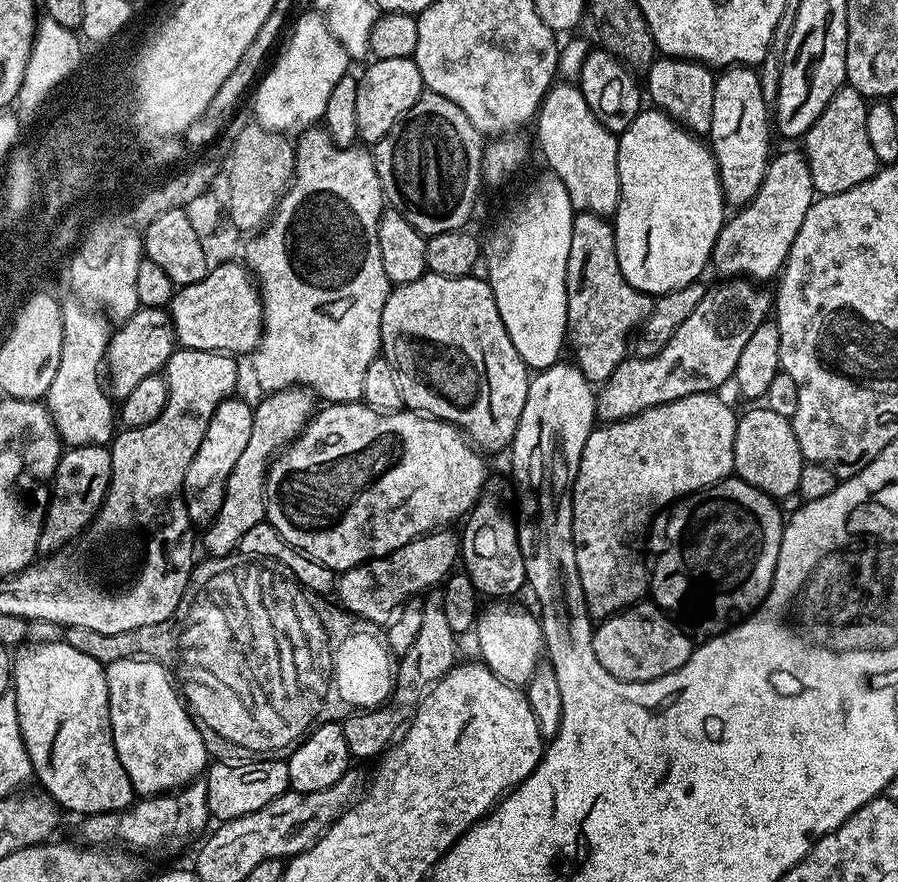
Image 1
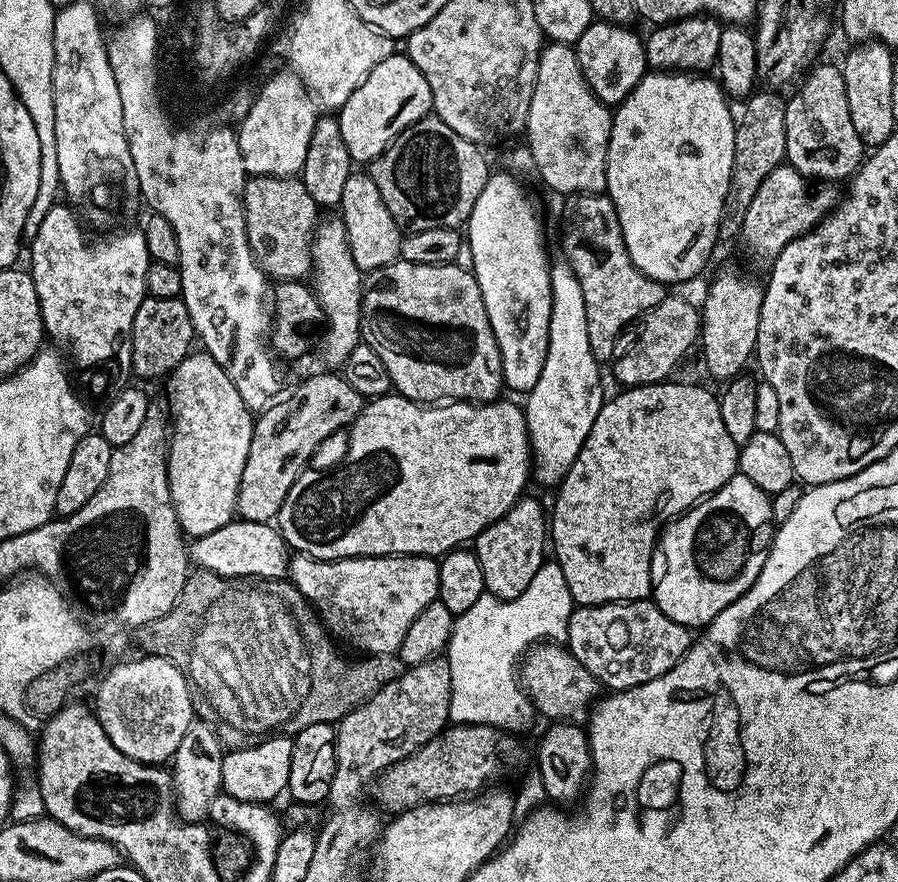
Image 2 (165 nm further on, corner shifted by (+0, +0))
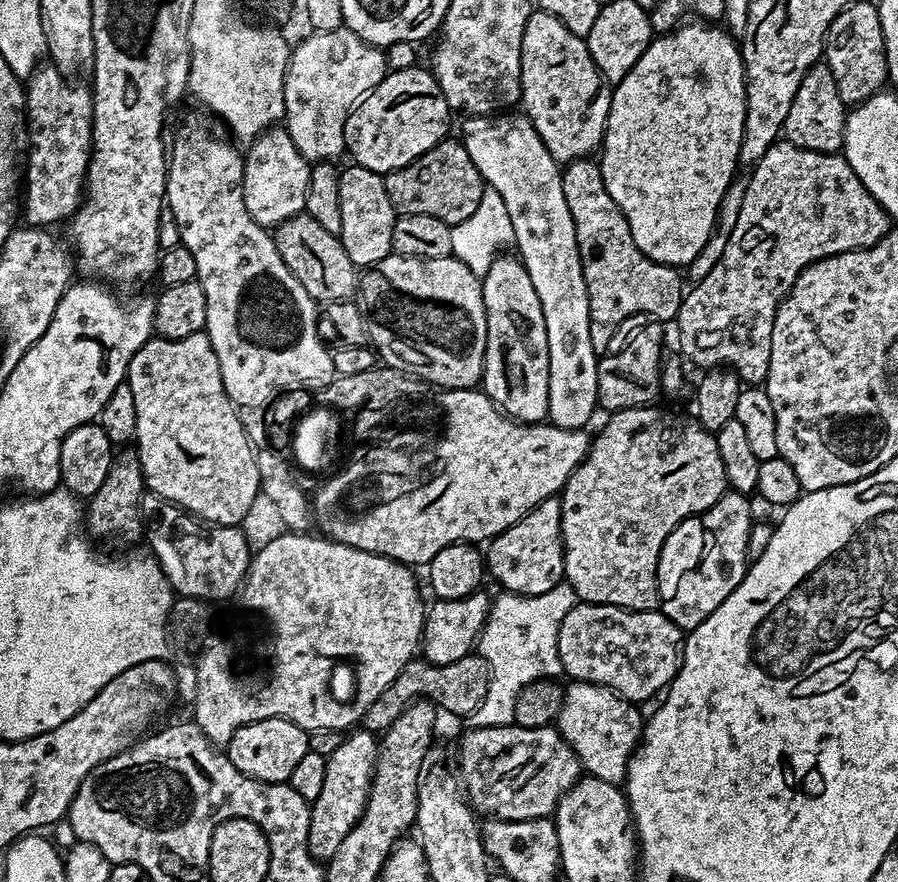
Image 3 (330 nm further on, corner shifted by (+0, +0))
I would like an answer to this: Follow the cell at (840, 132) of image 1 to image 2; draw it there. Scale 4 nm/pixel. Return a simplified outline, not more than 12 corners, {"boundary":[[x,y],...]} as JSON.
{"boundary":[[819,64],[784,105],[786,160],[847,181],[866,146],[841,65]]}

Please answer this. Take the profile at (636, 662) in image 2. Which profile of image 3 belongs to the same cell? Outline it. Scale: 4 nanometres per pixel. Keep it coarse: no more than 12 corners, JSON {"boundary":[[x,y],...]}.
{"boundary":[[577,602],[565,677],[641,702],[663,693],[682,629],[660,610]]}

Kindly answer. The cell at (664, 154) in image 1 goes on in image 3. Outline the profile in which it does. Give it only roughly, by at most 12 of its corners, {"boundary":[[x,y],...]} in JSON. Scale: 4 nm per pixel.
{"boundary":[[685,23],[614,85],[634,246],[687,266],[737,175],[740,44]]}

